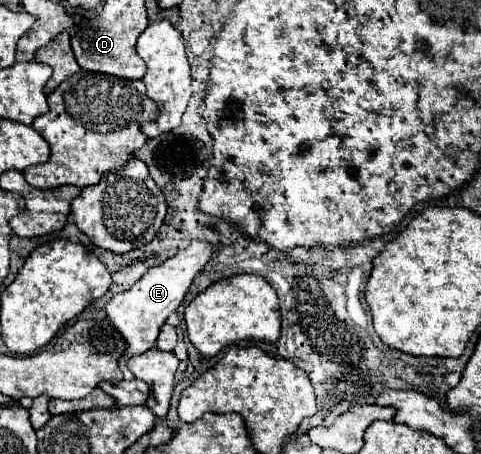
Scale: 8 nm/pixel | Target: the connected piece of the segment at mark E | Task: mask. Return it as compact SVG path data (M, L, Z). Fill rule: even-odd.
M193 241L187 249L179 251L177 255L169 257L165 263L153 267L151 271L147 271L129 291L117 293L105 307L109 323L119 331L119 335L125 339L127 347L125 353L119 359L119 367L123 371L123 379L132 380L133 373L127 369L127 359L135 357L135 355L143 355L145 351L155 347L155 341L159 337L159 331L165 323L165 319L177 311L177 307L181 305L185 293L189 291L191 281L195 279L195 275L207 265L207 261L213 257L213 247L207 241Z

